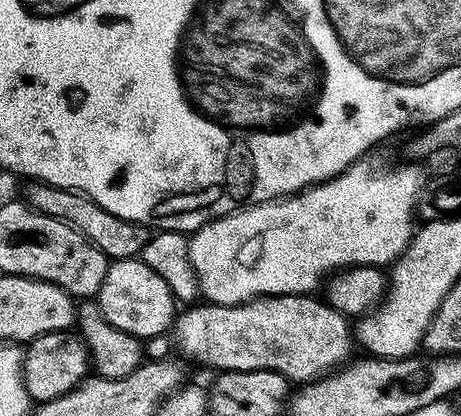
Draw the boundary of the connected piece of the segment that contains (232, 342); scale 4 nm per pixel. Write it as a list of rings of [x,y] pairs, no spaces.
[[[311,294],[264,295],[261,299],[252,299],[249,303],[238,305],[218,305],[209,302],[205,302],[204,307],[192,305],[175,316],[170,335],[174,340],[175,350],[180,350],[179,354],[185,360],[197,359],[208,367],[216,367],[217,372],[266,369],[285,375],[296,385],[311,383],[312,380],[329,374],[333,369],[344,367],[354,355],[354,331],[349,320],[333,307],[329,307],[323,298],[312,298],[316,297]]]

